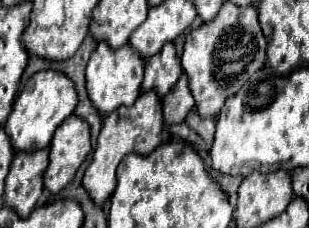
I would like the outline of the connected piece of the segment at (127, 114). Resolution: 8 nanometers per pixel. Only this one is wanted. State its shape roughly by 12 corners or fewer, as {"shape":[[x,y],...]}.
{"shape":[[142,91],[108,113],[82,185],[96,203],[116,187],[126,153],[162,143],[162,103]]}

